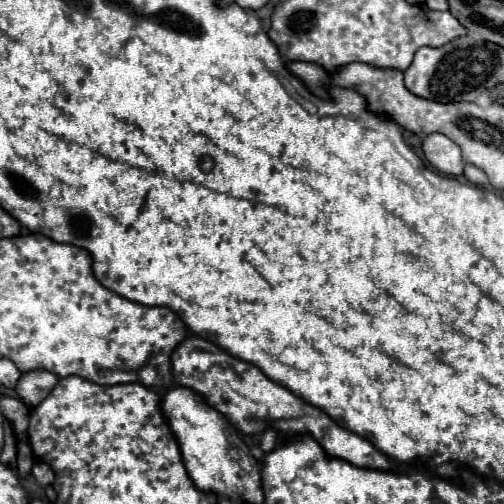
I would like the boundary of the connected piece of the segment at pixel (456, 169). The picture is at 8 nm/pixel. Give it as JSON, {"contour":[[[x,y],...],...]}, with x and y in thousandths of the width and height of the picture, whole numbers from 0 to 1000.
{"contour":[[[873,262],[849,266],[837,278],[837,302],[841,302],[841,313],[877,345],[913,349],[921,337],[913,290]]]}

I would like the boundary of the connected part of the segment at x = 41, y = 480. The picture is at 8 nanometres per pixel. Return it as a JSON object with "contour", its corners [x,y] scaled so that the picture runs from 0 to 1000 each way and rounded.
{"contour":[[[71,917],[63,925],[63,944],[79,964],[99,964],[107,956],[107,937],[99,933],[99,925],[91,917]]]}

